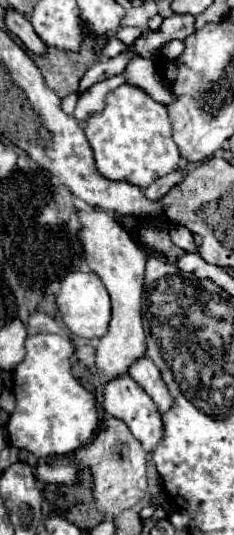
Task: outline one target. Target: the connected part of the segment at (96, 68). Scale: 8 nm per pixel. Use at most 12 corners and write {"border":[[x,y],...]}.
{"border":[[128,55],[98,61],[86,71],[76,93],[120,75]]}

